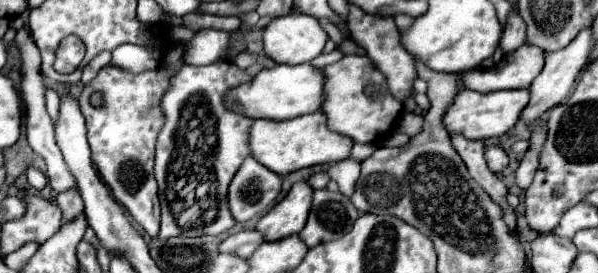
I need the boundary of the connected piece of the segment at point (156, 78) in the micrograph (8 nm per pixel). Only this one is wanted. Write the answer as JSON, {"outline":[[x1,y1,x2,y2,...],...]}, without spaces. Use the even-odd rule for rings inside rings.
{"outline":[[108,64,98,76,84,86,78,102,86,118,88,144,92,150,92,162,96,164,100,176,112,190,112,196,128,208,132,218,152,236,158,236,160,228,160,202,158,184,154,178,154,146,156,136,164,124,164,112,160,108,162,94,170,88,168,72,164,66,132,74,120,66],[102,92,106,104,102,108,90,106,90,94]]}

